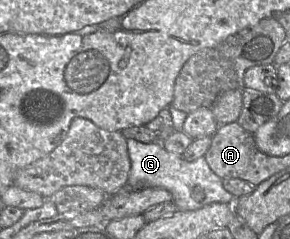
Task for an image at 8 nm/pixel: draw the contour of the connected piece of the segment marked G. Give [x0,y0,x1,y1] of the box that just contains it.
[127,138,237,211]

